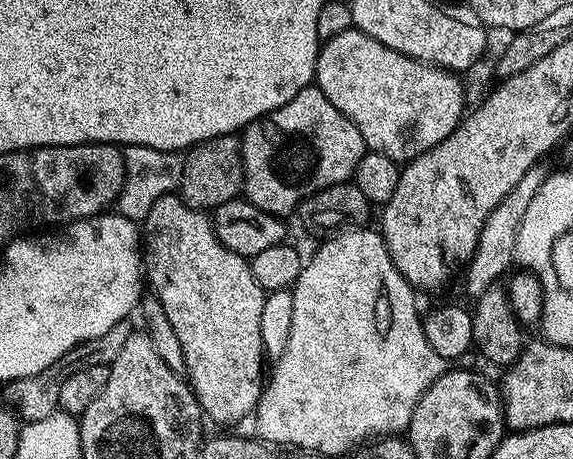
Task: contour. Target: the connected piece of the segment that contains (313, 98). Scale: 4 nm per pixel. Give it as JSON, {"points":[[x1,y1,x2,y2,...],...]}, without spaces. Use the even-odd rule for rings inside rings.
{"points":[[317,85,300,89,292,101,280,105,280,109,272,109,267,115,261,115,255,123,244,128,240,138,246,169,245,198,252,205,279,217,293,216,313,191,351,182,356,165,360,165,368,150,364,137,360,137,360,129,356,129,356,125,352,125,352,121,348,121,348,117,344,117,332,101,328,101,328,97,324,97]]}

